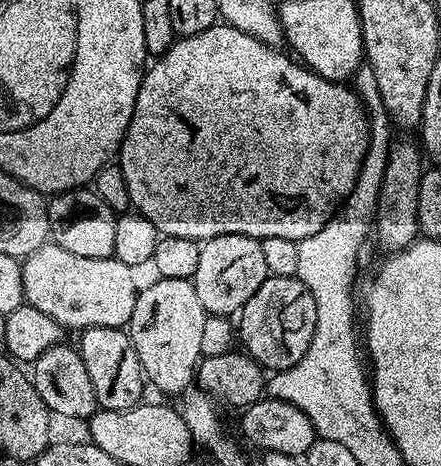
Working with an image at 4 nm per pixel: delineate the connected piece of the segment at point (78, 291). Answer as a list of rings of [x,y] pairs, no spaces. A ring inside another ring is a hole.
[[[48,241],[34,251],[32,255],[26,256],[21,263],[23,269],[23,297],[26,306],[33,309],[41,309],[41,313],[45,313],[45,317],[53,317],[53,321],[57,321],[60,327],[64,329],[82,329],[85,327],[96,327],[97,325],[105,325],[106,327],[126,328],[133,317],[133,305],[137,294],[137,286],[135,287],[136,272],[132,268],[127,267],[121,261],[115,258],[98,259],[97,257],[77,257],[77,253],[69,253],[69,249],[61,249],[53,241]]]

